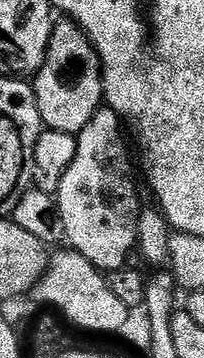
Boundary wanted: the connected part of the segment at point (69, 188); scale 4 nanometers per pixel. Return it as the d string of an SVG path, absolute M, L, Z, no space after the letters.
M108 107L97 109L91 123L76 134L75 159L71 159L71 167L67 167L55 194L68 248L102 271L126 268L129 252L132 254L137 247L137 216L143 202L137 194L124 137L127 133L121 117Z

